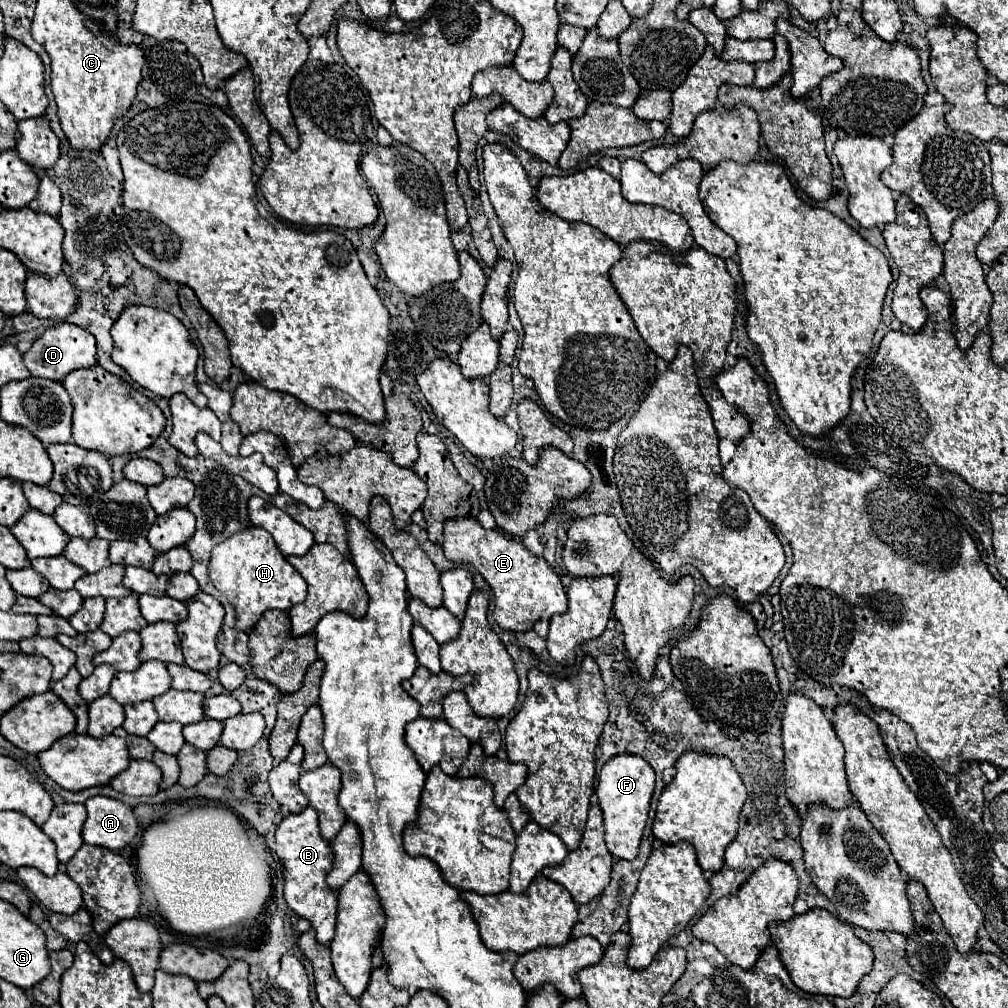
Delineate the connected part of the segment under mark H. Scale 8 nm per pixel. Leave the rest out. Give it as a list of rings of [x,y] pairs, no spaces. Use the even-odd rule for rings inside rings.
[[[249,527],[233,533],[211,551],[209,577],[213,585],[225,593],[237,611],[237,629],[251,631],[267,609],[289,611],[293,605],[307,597],[305,579],[287,563],[285,555],[277,549],[273,537],[261,527]]]

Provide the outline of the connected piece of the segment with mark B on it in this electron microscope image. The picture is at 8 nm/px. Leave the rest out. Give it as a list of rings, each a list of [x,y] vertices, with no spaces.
[[[307,805],[301,813],[287,815],[277,831],[277,855],[285,867],[285,901],[287,905],[301,917],[309,919],[313,929],[317,931],[319,943],[329,943],[335,935],[335,921],[337,921],[337,891],[327,885],[327,873],[333,869],[333,851],[329,841],[325,841],[319,833],[317,811]]]

